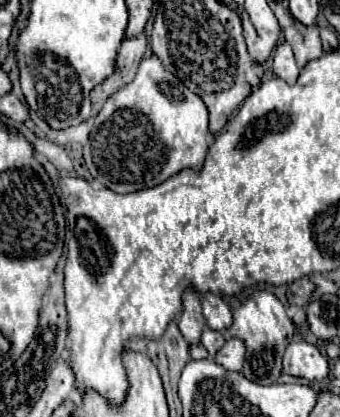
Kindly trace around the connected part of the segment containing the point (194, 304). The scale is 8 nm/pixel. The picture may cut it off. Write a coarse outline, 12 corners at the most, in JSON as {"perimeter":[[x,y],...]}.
{"perimeter":[[184,293],[178,329],[188,345],[198,345],[206,321],[200,295]]}

